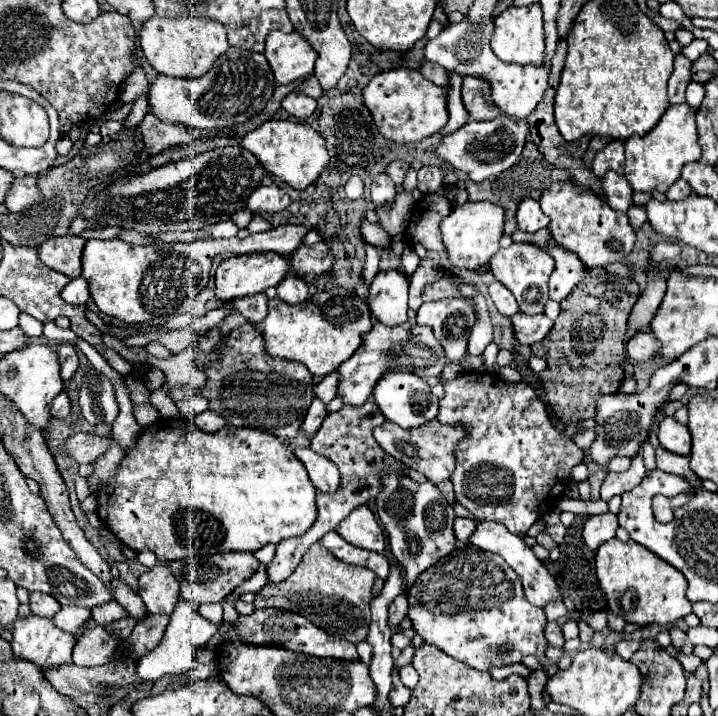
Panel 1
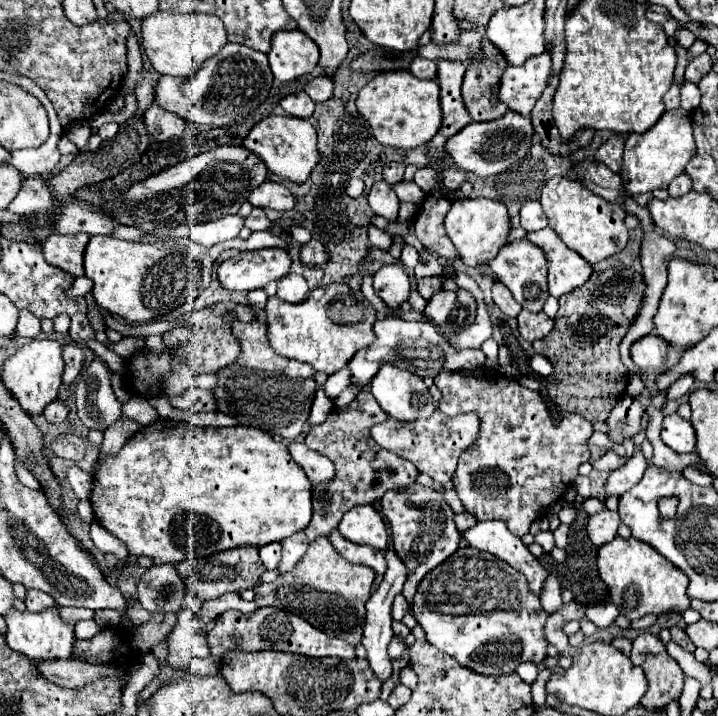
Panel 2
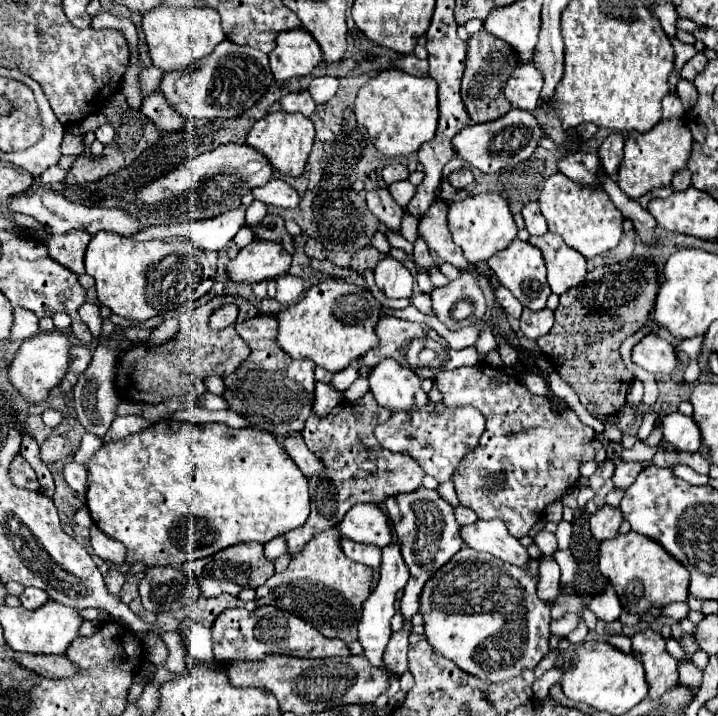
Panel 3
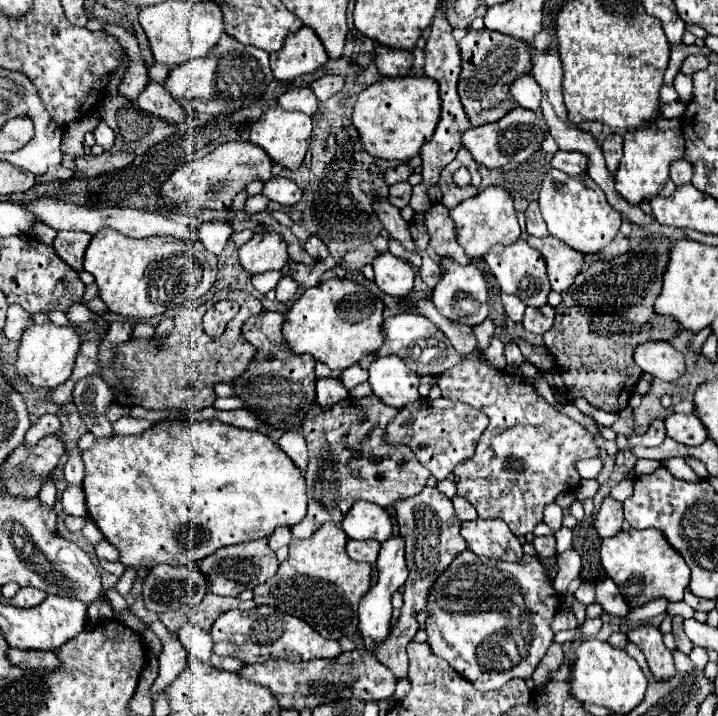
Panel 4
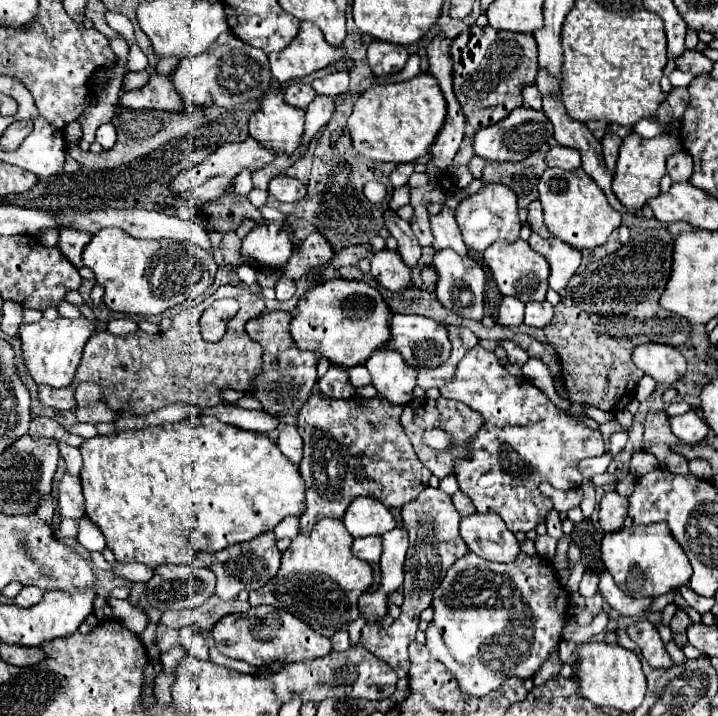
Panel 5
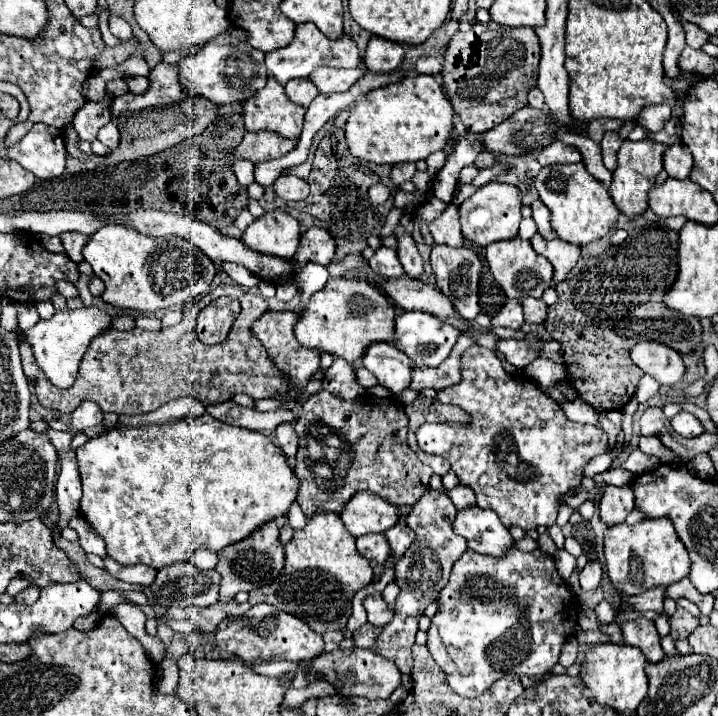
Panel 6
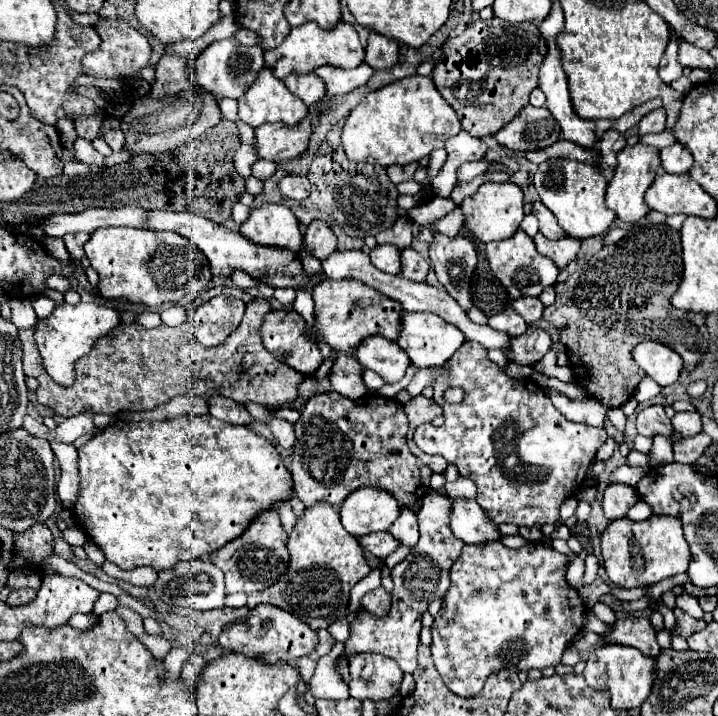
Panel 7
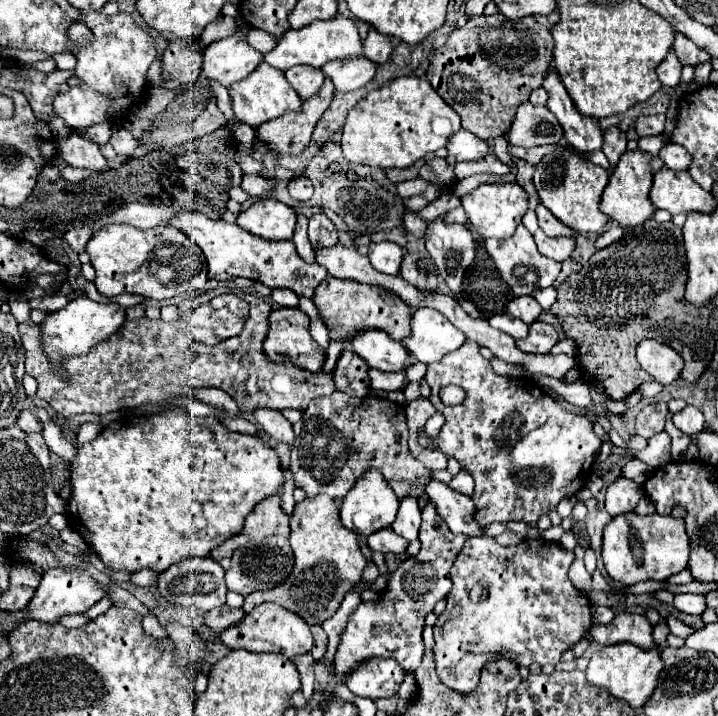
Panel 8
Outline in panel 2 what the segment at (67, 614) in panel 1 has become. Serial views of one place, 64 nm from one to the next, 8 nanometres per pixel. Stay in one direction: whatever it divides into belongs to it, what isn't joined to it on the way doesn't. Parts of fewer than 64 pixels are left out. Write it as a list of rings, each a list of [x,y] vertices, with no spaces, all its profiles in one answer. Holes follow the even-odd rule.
[[[60,608],[60,618],[66,624],[76,624],[78,620],[94,618],[94,612],[86,610],[86,608]]]

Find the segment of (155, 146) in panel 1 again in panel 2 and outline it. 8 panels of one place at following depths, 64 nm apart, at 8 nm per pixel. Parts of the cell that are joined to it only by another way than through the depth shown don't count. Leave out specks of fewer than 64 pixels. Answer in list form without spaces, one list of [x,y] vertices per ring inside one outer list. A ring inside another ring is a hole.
[[[152,104],[146,110],[144,124],[152,142],[166,142],[172,138],[180,138],[184,134],[184,120],[180,120],[180,116],[164,112],[158,104]]]

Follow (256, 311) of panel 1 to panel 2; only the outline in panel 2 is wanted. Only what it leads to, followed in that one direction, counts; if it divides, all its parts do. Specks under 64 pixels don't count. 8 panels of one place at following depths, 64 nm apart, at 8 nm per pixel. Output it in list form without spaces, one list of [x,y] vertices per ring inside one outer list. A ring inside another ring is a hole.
[[[252,290],[252,292],[246,294],[246,304],[248,304],[254,312],[256,312],[256,310],[262,310],[262,308],[266,306],[266,300],[268,300],[268,296],[266,296],[264,290]]]

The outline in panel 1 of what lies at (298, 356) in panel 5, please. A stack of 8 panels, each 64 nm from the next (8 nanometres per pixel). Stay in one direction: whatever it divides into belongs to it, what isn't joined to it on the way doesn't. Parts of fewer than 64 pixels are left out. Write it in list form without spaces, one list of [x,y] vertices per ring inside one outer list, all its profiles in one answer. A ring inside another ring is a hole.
[[[250,322],[234,328],[224,344],[218,348],[220,358],[210,362],[206,372],[206,384],[198,390],[194,386],[178,386],[168,392],[172,402],[190,398],[192,394],[208,400],[208,410],[222,416],[228,426],[256,428],[270,432],[282,440],[290,440],[300,432],[300,420],[304,420],[308,406],[314,398],[312,374],[304,364],[292,360],[276,360],[264,352],[264,340],[256,326]]]

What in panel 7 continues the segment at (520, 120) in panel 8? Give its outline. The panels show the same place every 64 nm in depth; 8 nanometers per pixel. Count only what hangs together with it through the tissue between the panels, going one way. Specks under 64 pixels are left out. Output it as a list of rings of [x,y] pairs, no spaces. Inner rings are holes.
[[[530,104],[518,116],[494,134],[494,140],[512,152],[542,150],[558,140],[558,124],[546,108],[532,108]]]

